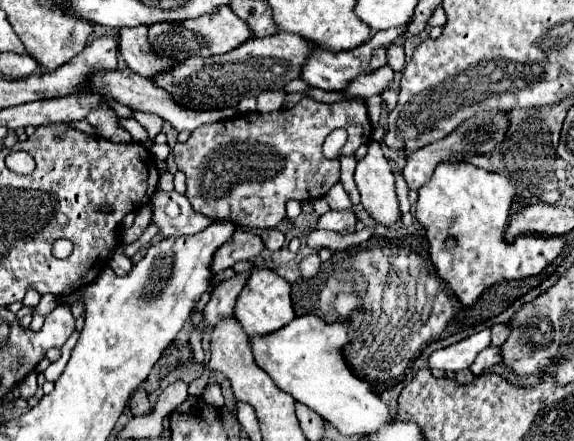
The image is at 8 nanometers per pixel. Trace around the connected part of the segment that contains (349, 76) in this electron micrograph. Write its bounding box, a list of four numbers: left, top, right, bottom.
[300,35,386,91]

